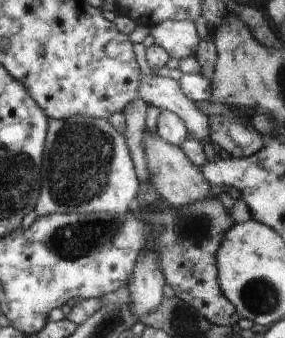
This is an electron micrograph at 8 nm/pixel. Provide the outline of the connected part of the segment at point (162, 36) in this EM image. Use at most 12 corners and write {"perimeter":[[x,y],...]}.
{"perimeter":[[162,21],[149,35],[171,58],[197,54],[194,22]]}

